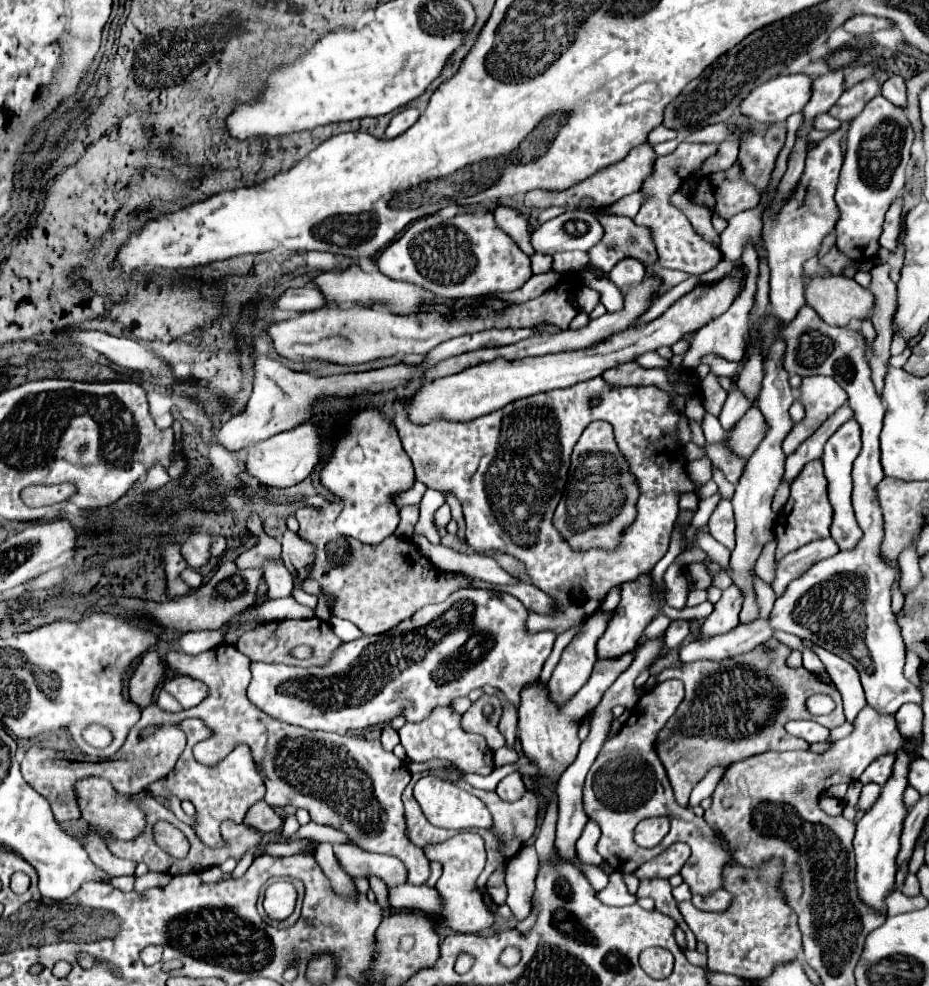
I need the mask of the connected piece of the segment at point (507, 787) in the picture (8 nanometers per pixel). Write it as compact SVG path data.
M518 771L512 773L512 775L508 775L508 777L504 777L504 779L498 783L498 787L496 787L496 793L498 793L500 799L504 799L504 801L516 801L516 799L520 799L520 797L524 795L524 791L526 791L526 787L524 787L522 777L520 777Z

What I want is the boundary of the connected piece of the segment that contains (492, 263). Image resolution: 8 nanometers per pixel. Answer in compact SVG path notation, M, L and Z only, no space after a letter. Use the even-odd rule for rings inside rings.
M438 213L414 221L400 239L392 241L378 257L376 265L384 275L390 275L396 281L410 281L414 285L420 285L438 297L452 297L452 299L476 299L486 297L490 293L506 293L514 291L516 287L522 287L526 279L530 279L530 257L520 251L520 247L514 243L514 239L504 233L496 221L494 213L462 213L452 219L444 219Z

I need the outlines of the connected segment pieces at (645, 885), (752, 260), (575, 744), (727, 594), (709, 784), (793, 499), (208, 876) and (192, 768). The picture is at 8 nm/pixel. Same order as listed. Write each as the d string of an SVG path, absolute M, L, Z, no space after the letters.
M644 879L644 881L640 881L636 897L650 897L650 899L654 899L656 909L662 911L664 915L674 917L676 923L678 923L678 927L686 933L687 948L689 950L696 949L696 937L690 931L690 927L684 923L684 919L682 919L682 915L678 911L676 899L672 897L672 885L670 885L670 881L666 881L666 879Z
M746 245L746 247L744 247L744 253L742 253L742 257L740 257L740 261L748 267L750 279L746 279L744 291L742 291L742 293L738 295L738 299L730 305L730 309L728 309L726 313L722 313L720 317L708 321L708 323L694 335L694 341L692 341L692 345L690 345L690 351L684 355L684 361L682 361L682 367L688 369L688 371L694 371L694 369L700 365L702 357L704 357L704 355L710 355L710 353L714 353L714 355L718 355L718 357L722 357L722 359L726 359L726 361L736 361L736 363L742 361L742 345L744 345L744 337L746 337L744 333L746 333L746 327L748 327L748 313L750 313L750 309L752 309L752 299L754 299L754 291L756 291L756 273L758 273L758 265L756 265L756 263L758 263L758 253L754 251L752 245Z
M626 653L618 659L598 661L596 671L592 671L586 685L562 709L556 709L548 701L546 687L538 687L534 683L534 685L530 685L522 691L522 703L520 703L520 709L518 709L518 719L520 719L518 721L518 733L520 733L520 743L522 743L522 749L524 749L524 755L538 769L536 789L538 789L540 795L552 797L556 793L556 785L558 785L558 779L560 779L562 771L566 771L566 767L576 759L576 753L578 753L578 747L580 747L580 739L578 739L580 721L598 705L598 701L602 699L606 689L632 663L632 659L634 657L630 653Z
M734 583L722 591L722 599L714 605L712 615L706 617L704 625L700 627L700 637L712 637L732 631L738 625L738 613L742 607L742 589Z
M714 767L706 776L694 787L689 799L689 808L694 808L700 804L700 802L712 795L716 785L724 775L725 770L720 767Z
M810 461L800 475L792 481L792 493L788 503L784 505L782 513L776 519L774 532L777 542L776 559L782 559L786 553L816 541L816 539L824 539L830 533L830 523L832 523L832 507L828 503L826 497L826 477L822 471L822 461Z
M210 867L206 871L200 871L198 877L204 881L204 883L220 883L222 881L222 871L220 867Z
M186 719L180 723L182 731L188 737L188 745L184 749L184 753L180 755L176 769L172 769L164 779L148 785L148 793L152 793L154 797L166 797L168 793L176 795L180 801L190 801L196 807L196 825L194 831L198 835L198 839L202 839L202 843L206 843L208 847L220 847L224 841L220 837L220 823L226 819L232 821L242 821L246 811L264 797L264 779L260 777L256 763L250 755L250 747L240 745L234 747L234 751L216 767L206 767L196 763L194 755L192 755L192 747L202 741L208 739L212 735L212 731L200 721L200 719Z

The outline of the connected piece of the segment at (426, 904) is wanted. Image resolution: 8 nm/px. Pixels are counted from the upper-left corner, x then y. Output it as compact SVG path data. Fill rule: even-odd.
M400 883L400 887L388 887L388 903L394 909L420 909L420 911L438 911L440 897L432 887Z

